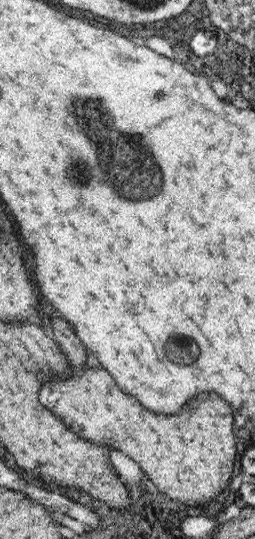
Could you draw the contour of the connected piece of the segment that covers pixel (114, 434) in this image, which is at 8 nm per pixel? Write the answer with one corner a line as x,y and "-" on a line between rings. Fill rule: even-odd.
90,366
74,369
74,373
67,379
50,379
47,383
40,390
40,403
51,410
76,435
97,445
114,447
130,456
158,486
158,490
162,490
170,498
180,500
188,506
206,504
212,498
216,498
228,486
228,482
236,481
235,477
232,477
234,464
236,464
237,439
234,434
236,431
233,422
234,409
216,392
196,396
174,415
158,415
149,411
130,394
119,390
112,375
106,369

